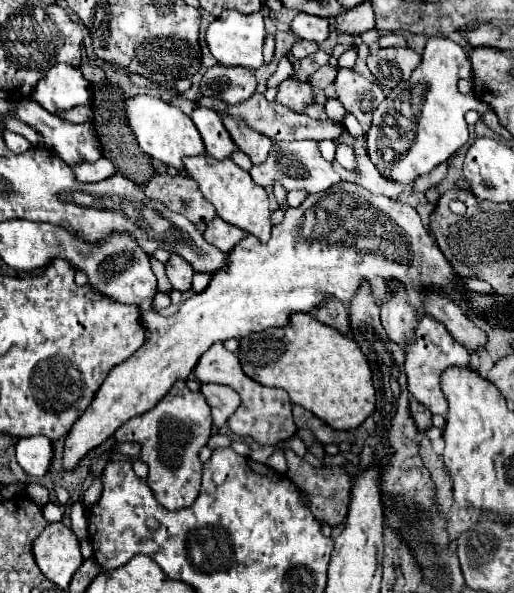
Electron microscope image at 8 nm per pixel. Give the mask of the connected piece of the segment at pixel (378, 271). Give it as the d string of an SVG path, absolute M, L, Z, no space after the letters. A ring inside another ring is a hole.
M339 181L321 193L309 195L299 207L287 209L283 223L273 225L271 239L267 243L255 239L253 235L247 235L243 241L239 241L233 247L233 251L229 253L229 259L231 259L229 267L215 273L207 289L187 299L175 315L163 317L155 309L149 309L143 313L143 323L149 331L149 337L127 361L123 361L121 365L115 365L109 371L107 379L103 381L101 389L97 391L87 411L75 421L75 427L71 427L65 439L65 451L63 451L65 471L73 471L89 451L93 451L103 441L113 437L123 423L151 411L175 381L189 377L199 357L213 343L225 341L231 337L241 339L249 333L263 331L269 327L285 327L289 323L291 313L313 311L315 305L321 301L321 295L335 295L339 301L349 301L359 281L367 279L371 283L375 301L379 301L385 293L383 279L397 277L401 283L405 283L409 293L409 305L415 307L419 315L425 315L423 301L417 291L419 287L441 287L457 303L461 303L463 299L457 291L453 291L453 283L457 275L451 271L435 239L431 239L431 235L423 227L419 213L407 203L393 201L389 197L371 195L365 187L359 187L357 183L351 183L351 181ZM303 223L311 223L311 233L303 229Z

